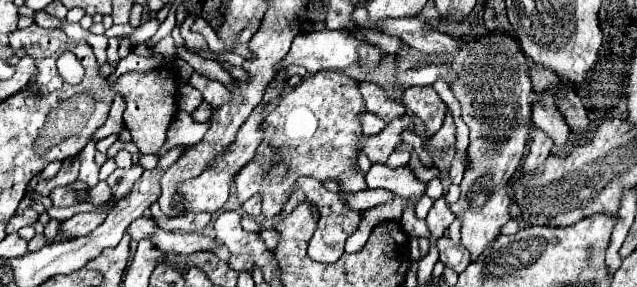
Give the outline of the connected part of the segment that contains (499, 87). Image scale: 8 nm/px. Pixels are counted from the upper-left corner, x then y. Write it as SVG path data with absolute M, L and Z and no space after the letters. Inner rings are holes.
M489 33L485 37L477 37L477 41L461 47L451 59L451 67L459 77L451 89L461 103L461 117L471 131L471 143L467 149L469 165L461 181L461 197L451 205L451 211L463 221L461 243L471 253L471 261L477 261L499 237L499 229L511 219L507 183L525 155L529 137L527 121L531 113L529 93L533 89L525 53L509 35Z

